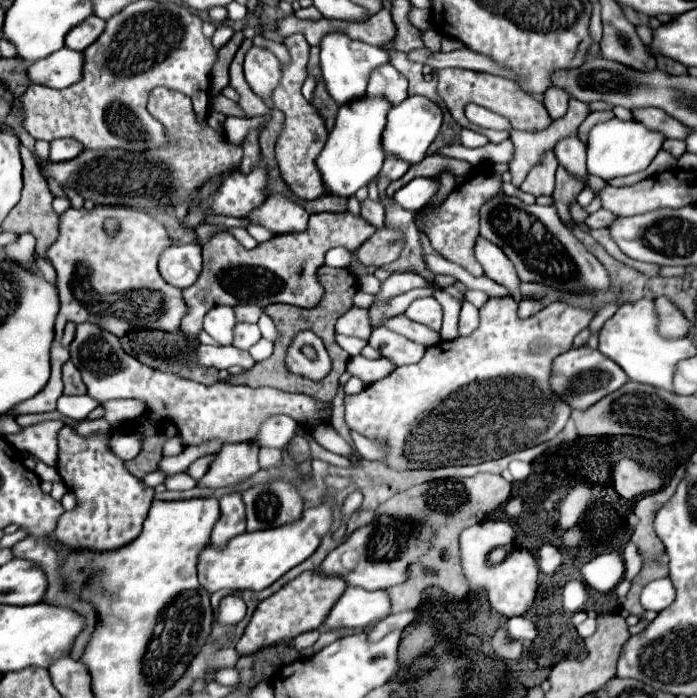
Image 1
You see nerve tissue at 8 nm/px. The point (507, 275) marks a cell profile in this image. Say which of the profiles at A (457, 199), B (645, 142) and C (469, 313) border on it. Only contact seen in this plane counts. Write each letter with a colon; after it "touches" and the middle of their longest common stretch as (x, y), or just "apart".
A: touches (476, 258)
B: apart
C: apart

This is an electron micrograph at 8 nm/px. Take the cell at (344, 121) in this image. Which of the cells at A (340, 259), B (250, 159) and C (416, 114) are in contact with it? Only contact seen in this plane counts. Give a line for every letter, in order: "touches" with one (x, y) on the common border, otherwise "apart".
A: apart
B: apart
C: touches (382, 132)

